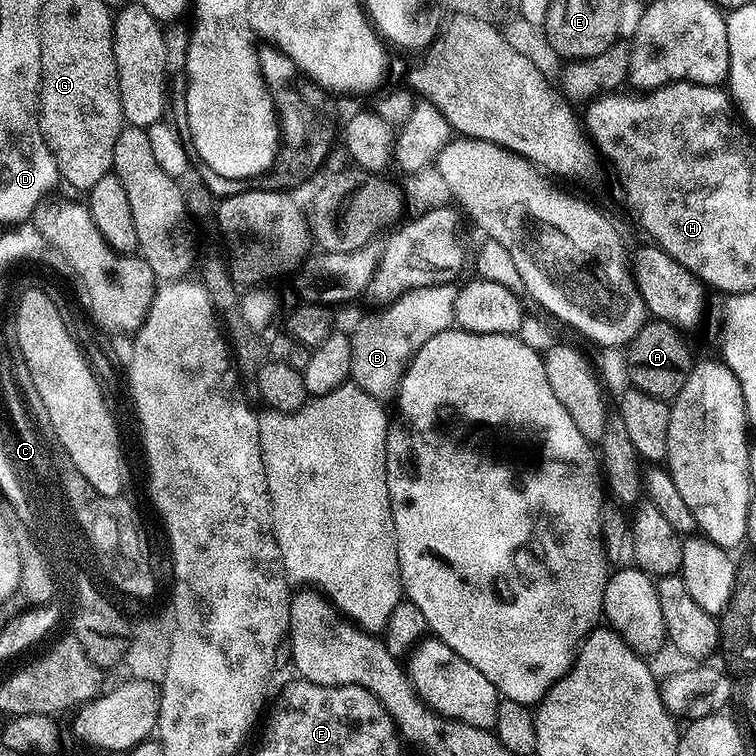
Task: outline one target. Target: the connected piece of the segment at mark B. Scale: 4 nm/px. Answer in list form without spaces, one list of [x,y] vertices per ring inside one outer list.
[[[455,283],[451,284],[431,284],[415,288],[409,292],[404,292],[396,300],[387,301],[377,312],[372,312],[369,316],[364,316],[356,324],[356,329],[351,329],[352,338],[352,374],[351,383],[357,384],[359,388],[366,390],[368,394],[381,402],[388,402],[397,395],[400,379],[404,376],[404,371],[408,368],[408,363],[412,361],[412,355],[430,338],[439,332],[446,332],[453,327],[456,315],[454,314],[454,304],[458,288]]]

